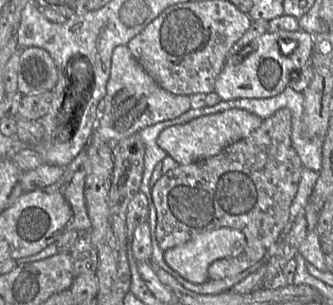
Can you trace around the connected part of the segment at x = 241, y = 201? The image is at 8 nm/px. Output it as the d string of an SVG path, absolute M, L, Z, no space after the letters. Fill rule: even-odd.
M281 108L262 120L261 125L218 154L190 163L180 164L163 174L151 188L156 209L156 239L163 251L182 245L197 236L218 228L241 231L246 239L244 249L235 257L215 261L209 268L209 280L237 275L258 262L283 230L301 178L303 165L291 143L292 114Z

